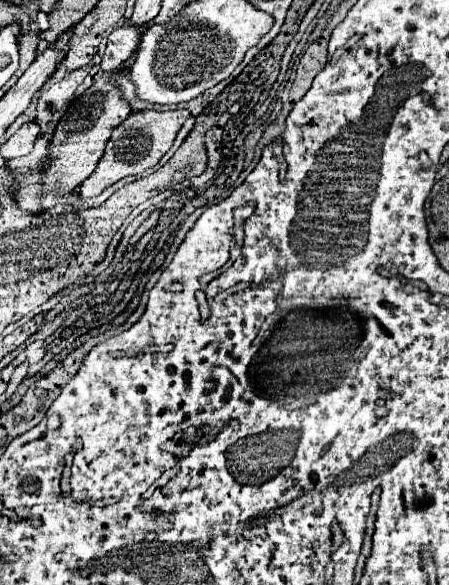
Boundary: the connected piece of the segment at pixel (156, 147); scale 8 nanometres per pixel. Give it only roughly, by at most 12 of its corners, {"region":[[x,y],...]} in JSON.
{"region":[[145,110],[113,130],[79,186],[95,198],[153,168],[189,110]]}

